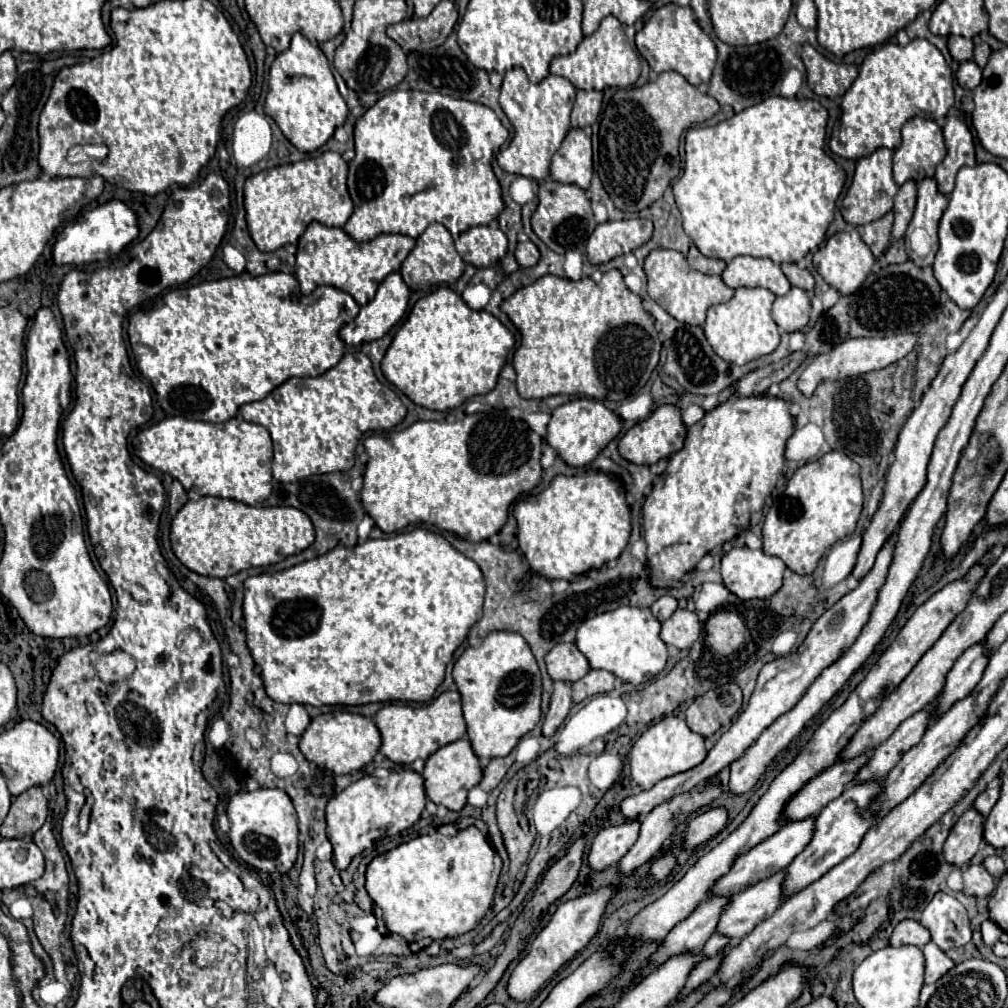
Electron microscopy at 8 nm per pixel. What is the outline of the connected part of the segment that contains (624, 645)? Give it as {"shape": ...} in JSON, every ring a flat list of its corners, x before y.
{"shape":[[617,607,585,621,577,629,575,645,587,657,591,669,605,669,621,681,641,685,659,675,667,663,667,645,659,637,661,623,653,619,649,609]]}

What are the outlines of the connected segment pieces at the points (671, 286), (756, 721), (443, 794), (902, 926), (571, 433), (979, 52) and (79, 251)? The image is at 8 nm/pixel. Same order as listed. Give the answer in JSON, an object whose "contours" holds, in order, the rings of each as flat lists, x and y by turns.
{"contours":[[[657,249,647,255,645,275,647,275,649,297,653,297,677,321,689,323,689,325,703,325,705,313,711,305,727,303,735,295,733,289,725,287,719,275,703,275,691,269,687,259,679,251,671,251,671,249]],[[895,535,891,537,891,541,879,551,877,555,877,561,873,565,873,569,861,579,859,587,853,589,851,593,847,593,841,601,837,601,829,611,825,611,811,627,809,635,805,637,805,641,797,647,797,651,793,651,791,655,787,657,781,657,781,659,775,659,771,663,767,663,761,673,759,673,759,679,757,679,757,687,749,699,749,705,747,709,737,717,737,721,731,725,731,729,727,733,721,735,721,739,715,743,715,747,709,751,709,755,705,757,705,761,685,773,679,773,679,775,673,775,673,777,667,777,667,779,661,779,657,785,653,785,649,791,641,791,639,795,635,797,627,797,621,801,619,809,621,809,621,815,625,819,637,819,637,817,645,817,647,813,651,813,657,805,665,803,665,801,671,801,673,797,681,795,681,793,687,793,691,791,695,785,707,781,709,777,713,777,717,771,721,771,723,767,731,765,733,759,739,759,743,755,743,751,757,739,757,735,761,735,761,731,765,727,769,727,777,715,783,715,785,711,789,711,799,699,801,695,805,693,805,689,821,675,821,671,825,667,829,667,835,659,841,657,841,653,859,637,863,625,867,623,869,619,869,613,875,605,875,599,877,599,877,591,879,587,883,585,885,581,885,575,887,575,887,569,889,569,889,563,891,563,891,557,893,557,893,539]],[[463,737,455,743,449,743,449,745,437,749,425,761,425,769,423,769,425,793,435,805,445,805,451,811,461,811,465,801,467,801,467,791,481,781,481,775,483,775,483,771,481,771,479,759,475,757,471,743]],[[905,919,905,921,901,921,901,923,895,927,895,931,893,931,891,939,889,939,889,945,891,945,891,947,915,945,915,947,921,949,921,947,927,945,929,941,931,941,931,935,929,935,929,931,927,931,925,927,921,927,919,921,915,921,915,919]],[[573,399,551,413,551,421,547,425,545,441,557,451,557,455,569,467,583,467,591,463,611,439,615,439,621,431,621,419,609,411,601,401,595,399]],[[981,43,981,45,975,47,975,63,977,63,981,69,985,67,989,55,991,55,991,47,989,47,987,43]],[[111,199,91,211,81,213,77,219,67,223,63,231,59,233,55,245,53,245,53,259,55,263,63,265,83,265,91,261,103,261,111,255,117,255,123,247,127,247,135,237,139,235,139,221,137,213,127,207,119,199]]]}

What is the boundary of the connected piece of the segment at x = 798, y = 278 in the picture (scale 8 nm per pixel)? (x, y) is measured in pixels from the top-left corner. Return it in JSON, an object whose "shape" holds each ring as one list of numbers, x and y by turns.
{"shape":[[783,263,781,269,793,287,799,287,805,291,813,289,813,275,807,269,799,269,795,263]]}

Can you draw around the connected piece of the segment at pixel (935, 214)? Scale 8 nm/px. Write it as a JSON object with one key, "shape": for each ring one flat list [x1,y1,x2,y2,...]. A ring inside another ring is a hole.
{"shape":[[923,179,919,183,919,193,917,193,917,207,915,207,915,215,905,231,905,251,909,255,909,259,917,265,917,267,927,267,927,265,933,265,933,259,937,255,937,249,939,249,939,239,937,239,937,229,939,229,939,219,943,215,943,211,947,209,947,197,943,197,939,191,937,191,937,185,935,185,935,179],[917,227,923,227,927,231,927,237,929,237,929,253,927,255,917,255,911,245,909,245,909,237,911,233,917,229]]}

